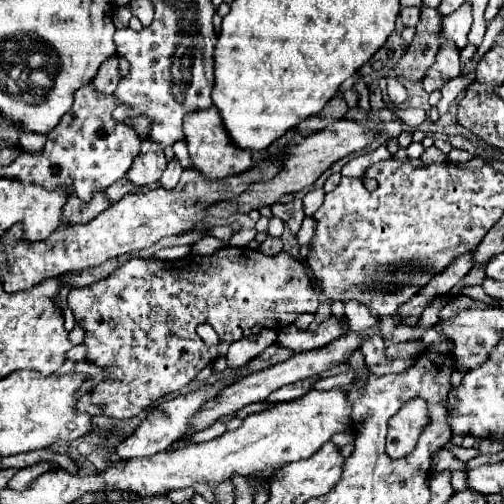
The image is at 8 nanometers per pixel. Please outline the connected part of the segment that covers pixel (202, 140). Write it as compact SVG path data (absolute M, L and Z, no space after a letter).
M216 105L208 107L208 109L198 109L198 111L186 113L184 115L184 135L188 141L188 151L190 151L190 159L192 159L194 167L210 179L222 179L222 177L242 173L252 167L250 151L240 149L232 143Z

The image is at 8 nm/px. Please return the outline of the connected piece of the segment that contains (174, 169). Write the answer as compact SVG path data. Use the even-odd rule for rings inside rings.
M174 157L174 159L166 165L166 169L164 169L162 179L160 179L160 185L162 185L162 187L166 187L166 189L172 189L172 187L178 183L180 173L182 173L182 167L180 167L178 159Z

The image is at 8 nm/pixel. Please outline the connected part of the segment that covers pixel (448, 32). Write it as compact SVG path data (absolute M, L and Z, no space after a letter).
M464 1L464 5L458 11L442 19L442 35L452 39L458 45L459 50L468 45L470 27L472 27L472 3L470 1Z

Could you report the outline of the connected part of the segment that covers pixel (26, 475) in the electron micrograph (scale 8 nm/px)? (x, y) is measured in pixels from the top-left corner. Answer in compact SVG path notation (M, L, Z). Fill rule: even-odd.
M38 463L38 465L32 465L32 467L18 469L18 471L16 471L16 475L8 481L8 485L6 485L6 487L8 487L8 489L12 489L12 491L24 493L36 477L40 477L42 473L46 473L46 471L48 471L48 469L52 469L52 467L58 467L58 465L56 465L56 463Z

